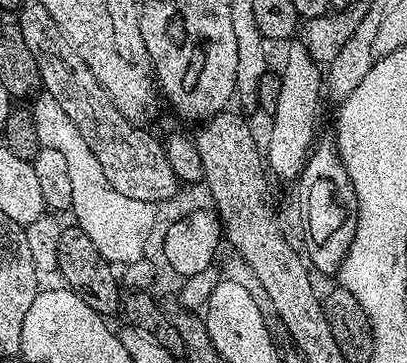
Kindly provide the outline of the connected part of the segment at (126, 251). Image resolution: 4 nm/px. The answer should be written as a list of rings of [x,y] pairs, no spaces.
[[[41,92],[32,105],[31,117],[37,121],[39,138],[43,148],[50,151],[59,151],[66,158],[70,171],[70,184],[74,195],[72,196],[71,216],[82,225],[82,231],[90,235],[94,247],[102,251],[102,255],[113,266],[125,267],[145,256],[144,248],[156,229],[157,206],[151,201],[142,199],[129,199],[127,195],[114,191],[114,187],[102,175],[102,167],[98,167],[98,159],[94,159],[94,151],[86,147],[86,139],[74,127],[70,115],[62,111],[58,99]]]

